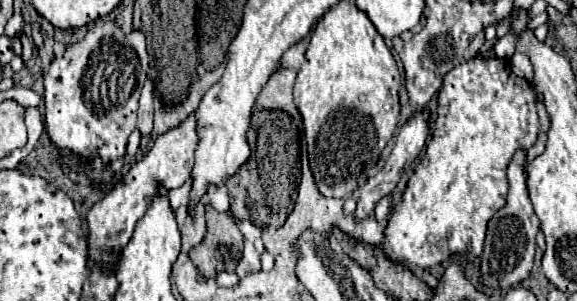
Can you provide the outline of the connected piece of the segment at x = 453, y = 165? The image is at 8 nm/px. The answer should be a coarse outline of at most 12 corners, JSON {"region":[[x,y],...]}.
{"region":[[473,57],[437,93],[431,141],[383,253],[473,261],[539,137],[535,89]]}

